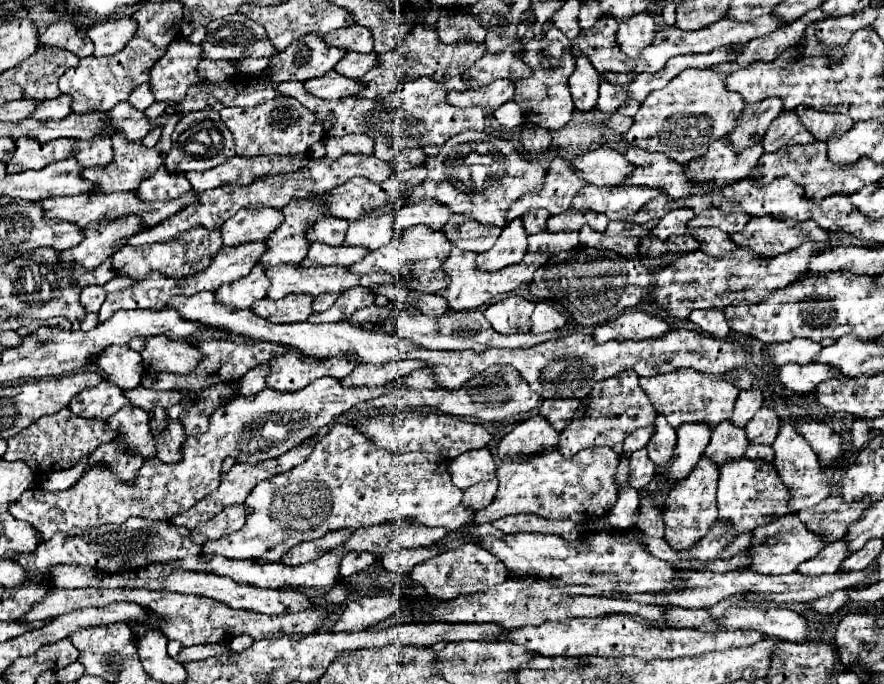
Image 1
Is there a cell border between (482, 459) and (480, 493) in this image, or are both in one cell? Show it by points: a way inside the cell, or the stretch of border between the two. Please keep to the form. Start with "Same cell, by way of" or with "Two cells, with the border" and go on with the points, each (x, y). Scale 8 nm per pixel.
Two cells, with the border (464, 491), (467, 488), (474, 486), (475, 484), (480, 484), (483, 482), (488, 482), (489, 480), (496, 479)

